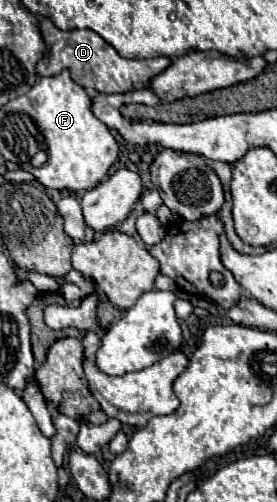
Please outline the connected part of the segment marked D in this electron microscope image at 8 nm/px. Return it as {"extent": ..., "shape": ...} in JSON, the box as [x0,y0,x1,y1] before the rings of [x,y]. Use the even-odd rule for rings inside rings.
{"extent":[37,19,171,93],"shape":[[[43,19],[39,29],[45,39],[47,51],[45,51],[43,59],[37,63],[37,73],[43,77],[49,77],[49,75],[59,75],[63,69],[69,69],[71,75],[75,77],[75,81],[81,81],[81,85],[85,85],[89,89],[97,89],[101,93],[129,93],[129,91],[145,89],[145,87],[149,87],[149,83],[155,75],[163,73],[171,65],[169,57],[125,59],[91,29],[61,31],[53,25],[51,19]],[[79,73],[85,73],[85,75],[79,77]]]}

